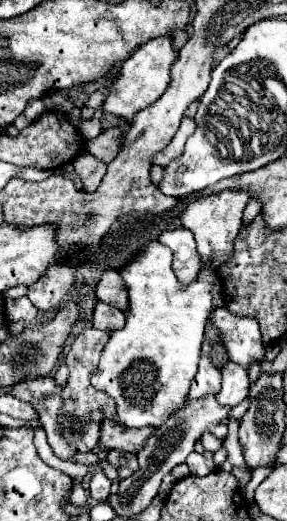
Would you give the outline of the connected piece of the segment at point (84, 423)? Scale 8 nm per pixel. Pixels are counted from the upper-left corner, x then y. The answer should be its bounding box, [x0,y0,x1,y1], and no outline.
[60,328,116,452]

